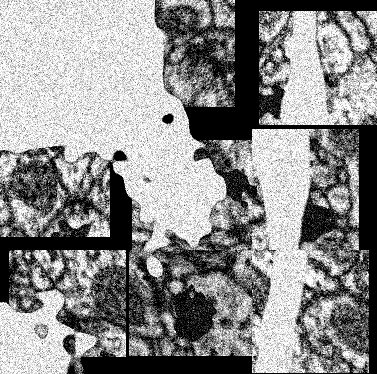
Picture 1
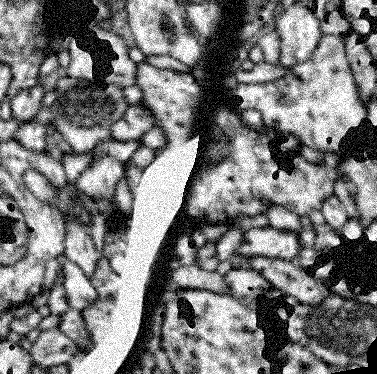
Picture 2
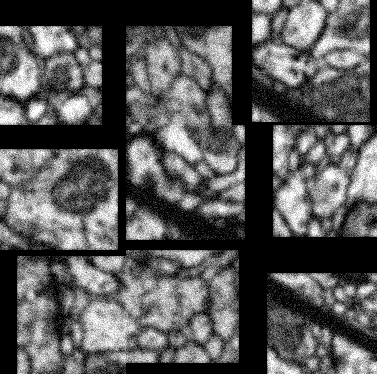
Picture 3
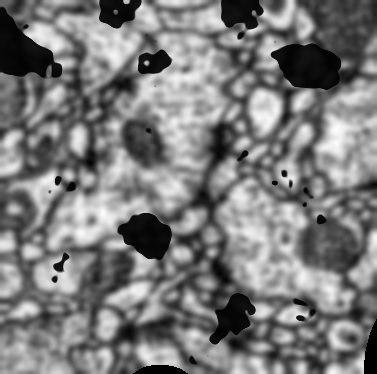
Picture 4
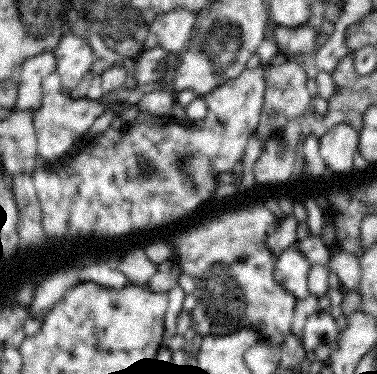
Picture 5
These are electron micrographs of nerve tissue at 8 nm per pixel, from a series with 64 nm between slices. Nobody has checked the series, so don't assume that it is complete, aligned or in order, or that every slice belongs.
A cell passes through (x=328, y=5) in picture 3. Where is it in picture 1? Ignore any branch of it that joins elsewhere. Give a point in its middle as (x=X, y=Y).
(x=355, y=113)

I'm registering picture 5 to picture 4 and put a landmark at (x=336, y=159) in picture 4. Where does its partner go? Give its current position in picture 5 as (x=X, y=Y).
(x=141, y=300)

